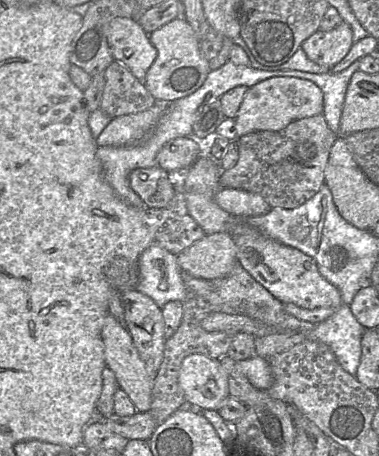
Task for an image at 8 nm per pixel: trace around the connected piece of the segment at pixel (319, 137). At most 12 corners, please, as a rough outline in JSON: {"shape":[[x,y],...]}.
{"shape":[[323,114],[238,138],[219,188],[295,209],[324,184]]}

